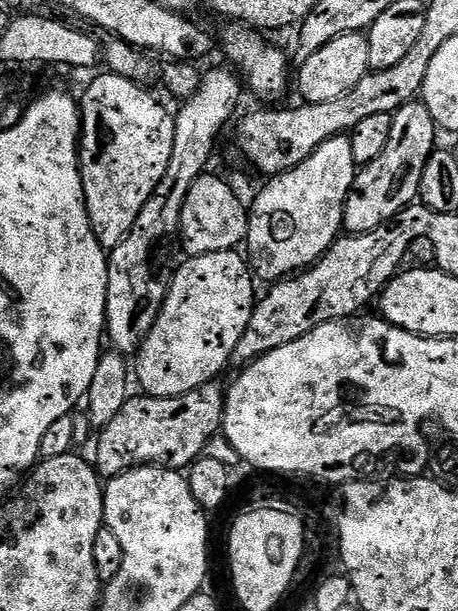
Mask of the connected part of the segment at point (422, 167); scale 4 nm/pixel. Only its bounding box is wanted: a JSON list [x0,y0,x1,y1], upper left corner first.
[353,102,438,198]

